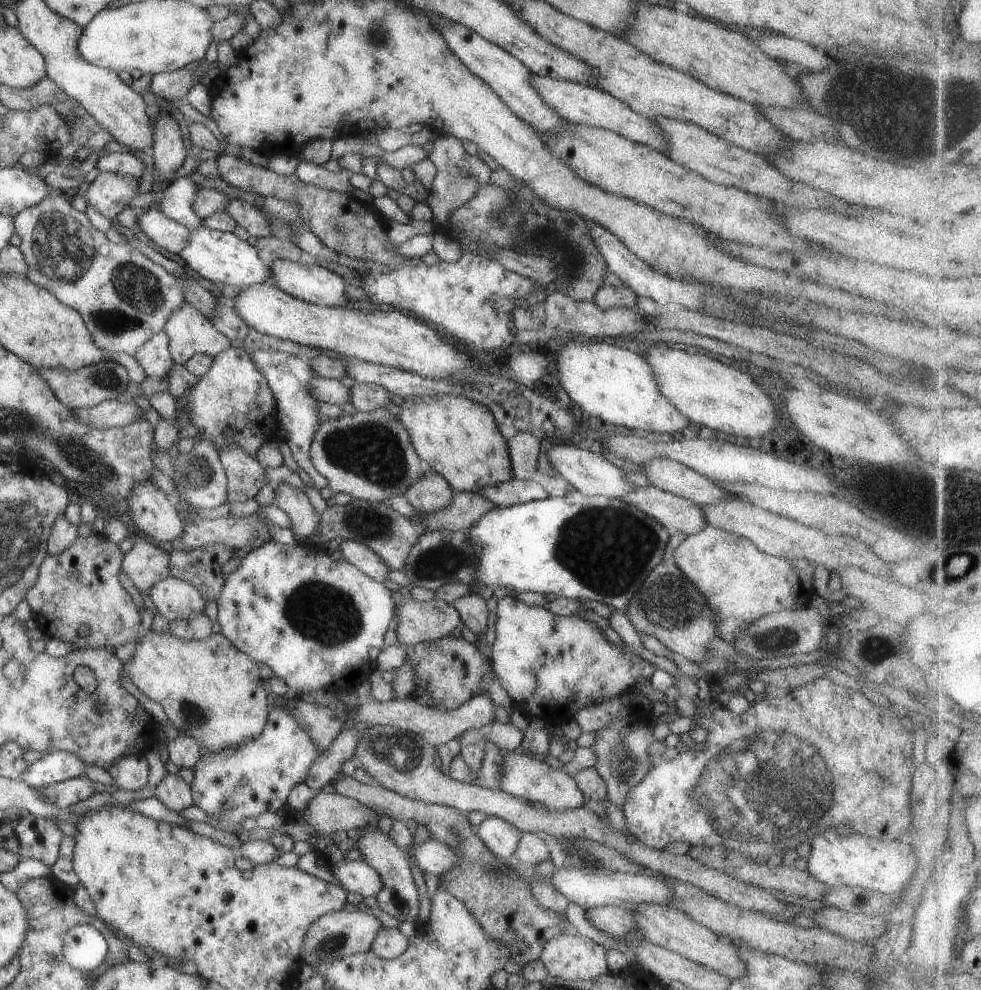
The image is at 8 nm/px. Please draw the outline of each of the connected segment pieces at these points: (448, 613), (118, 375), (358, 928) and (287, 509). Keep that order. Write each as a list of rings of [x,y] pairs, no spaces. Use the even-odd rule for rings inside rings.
[[[403,597],[394,609],[399,621],[393,631],[397,636],[397,645],[402,647],[434,642],[443,636],[452,635],[453,629],[461,626],[455,608],[438,599],[418,602]]]
[[[95,362],[89,366],[83,366],[79,370],[45,370],[45,368],[36,368],[40,372],[41,378],[55,394],[55,398],[71,409],[91,408],[97,406],[101,402],[115,401],[122,394],[123,390],[128,386],[130,379],[123,366],[113,362]]]
[[[365,907],[353,912],[339,910],[323,914],[309,926],[309,930],[303,938],[303,944],[301,944],[299,957],[305,962],[305,965],[311,967],[315,966],[319,960],[327,961],[351,954],[368,952],[371,942],[379,930],[381,930],[380,921]]]
[[[279,483],[275,493],[274,504],[281,509],[291,521],[291,531],[299,538],[307,538],[319,532],[320,514],[309,503],[307,496],[299,488]]]

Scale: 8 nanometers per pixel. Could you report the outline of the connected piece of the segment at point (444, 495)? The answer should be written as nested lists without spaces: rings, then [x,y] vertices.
[[[429,472],[415,480],[402,496],[415,511],[433,514],[451,504],[454,492],[439,474]]]

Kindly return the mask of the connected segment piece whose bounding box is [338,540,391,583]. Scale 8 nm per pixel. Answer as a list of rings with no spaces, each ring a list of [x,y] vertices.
[[[343,540],[339,543],[338,550],[349,564],[353,564],[368,578],[381,583],[388,579],[387,574],[391,572],[389,566],[367,546],[355,540]]]

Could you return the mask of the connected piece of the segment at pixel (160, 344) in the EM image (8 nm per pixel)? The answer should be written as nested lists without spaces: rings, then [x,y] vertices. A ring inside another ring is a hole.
[[[164,331],[153,334],[149,340],[137,345],[131,357],[143,369],[145,377],[168,376],[173,366],[172,358],[168,352],[168,337]]]

